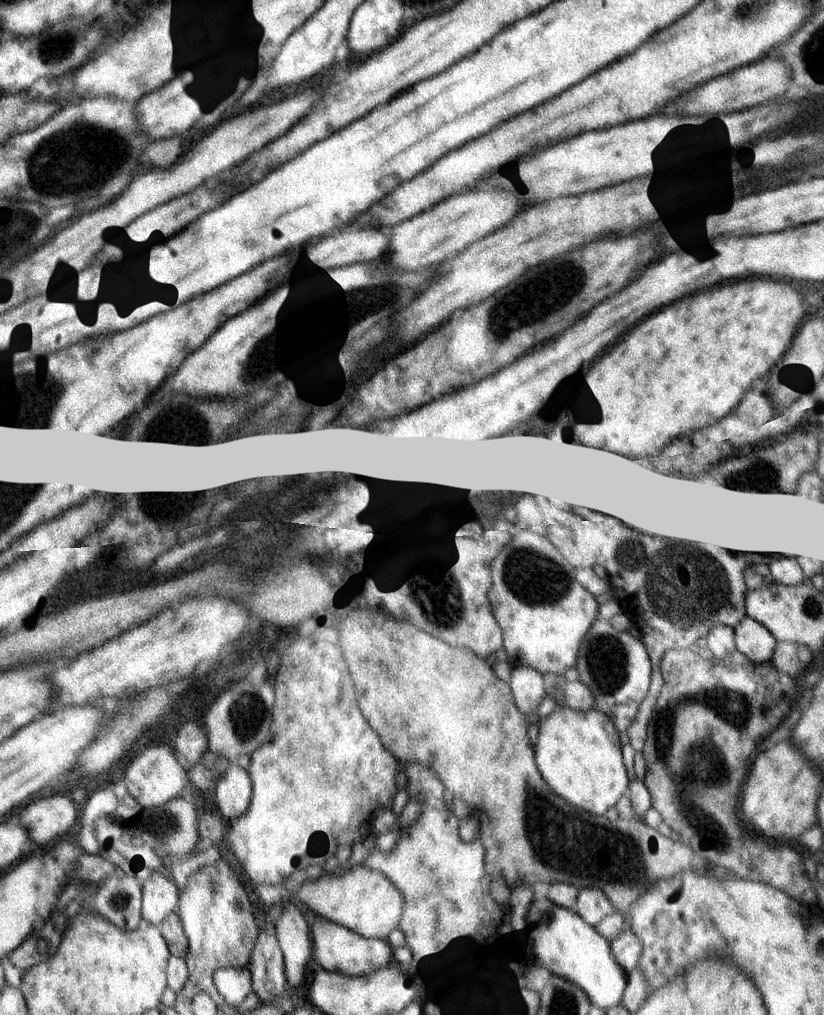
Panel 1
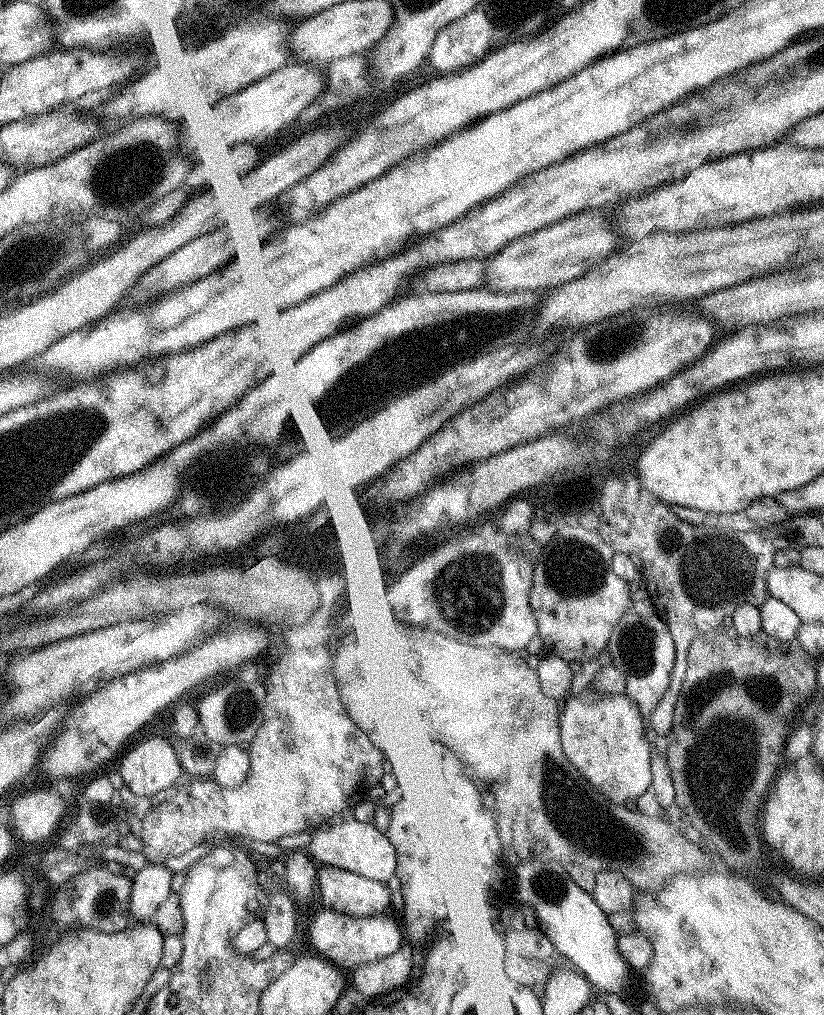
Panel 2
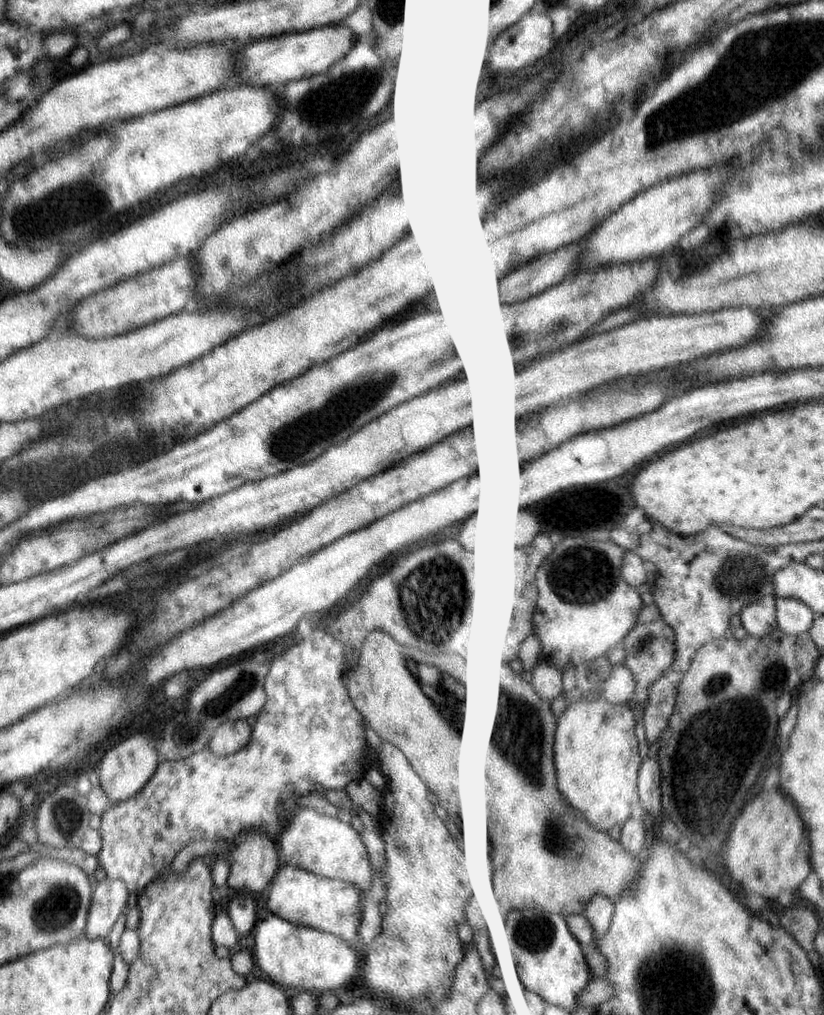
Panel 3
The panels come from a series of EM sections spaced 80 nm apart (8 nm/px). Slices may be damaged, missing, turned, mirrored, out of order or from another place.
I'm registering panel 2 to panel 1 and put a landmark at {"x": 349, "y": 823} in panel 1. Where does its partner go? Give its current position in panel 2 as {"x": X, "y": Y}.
{"x": 347, "y": 792}

